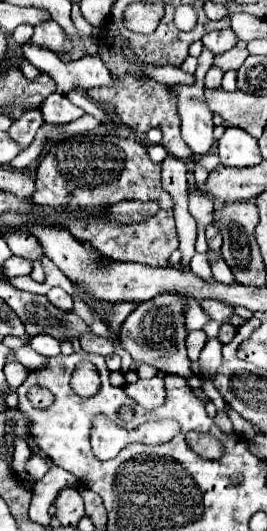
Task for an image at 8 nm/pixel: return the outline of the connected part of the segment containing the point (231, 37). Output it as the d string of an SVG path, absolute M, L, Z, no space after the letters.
M225 28L225 30L215 30L215 32L207 32L201 42L205 44L205 48L209 48L213 54L221 54L229 48L235 46L237 42L237 36L231 32L231 28Z

